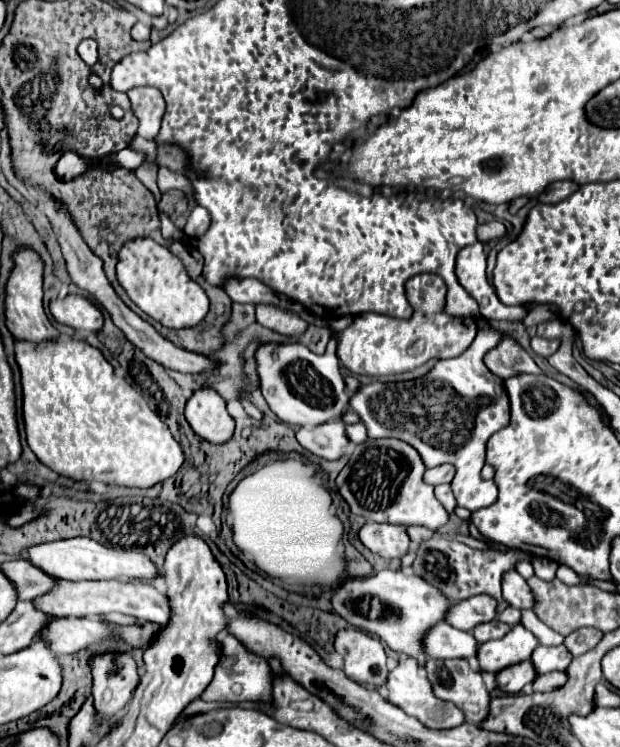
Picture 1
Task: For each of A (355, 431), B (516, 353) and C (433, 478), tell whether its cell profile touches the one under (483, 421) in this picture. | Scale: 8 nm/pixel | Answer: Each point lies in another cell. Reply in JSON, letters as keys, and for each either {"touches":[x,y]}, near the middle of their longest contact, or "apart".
{"A":{"touches":[365,428]},"B":{"touches":[486,365]},"C":{"touches":[446,463]}}

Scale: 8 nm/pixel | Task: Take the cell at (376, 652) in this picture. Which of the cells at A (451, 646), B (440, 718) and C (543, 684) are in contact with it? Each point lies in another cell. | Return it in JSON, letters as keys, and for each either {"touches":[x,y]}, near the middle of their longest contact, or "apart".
{"A":"apart","B":{"touches":[386,680]},"C":"apart"}

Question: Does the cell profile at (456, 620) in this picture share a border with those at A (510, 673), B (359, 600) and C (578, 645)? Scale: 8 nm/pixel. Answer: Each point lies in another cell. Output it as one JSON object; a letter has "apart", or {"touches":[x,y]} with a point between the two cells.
{"A":"apart","B":{"touches":[446,612]},"C":"apart"}

